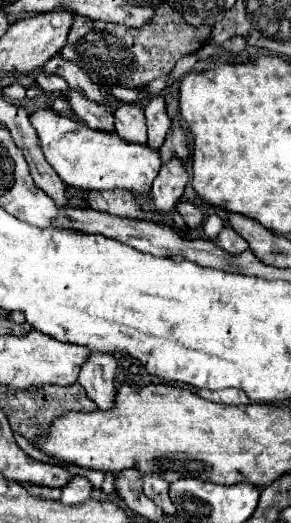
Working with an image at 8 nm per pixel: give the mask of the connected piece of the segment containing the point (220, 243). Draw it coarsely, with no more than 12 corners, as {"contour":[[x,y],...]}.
{"contour":[[224,226],[213,242],[228,254],[248,250],[246,240]]}

